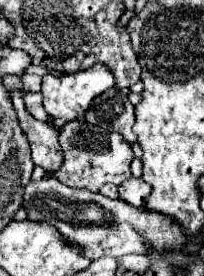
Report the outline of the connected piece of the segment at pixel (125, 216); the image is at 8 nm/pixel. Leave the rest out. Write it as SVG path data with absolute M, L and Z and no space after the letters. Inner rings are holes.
M42 177L40 181L30 181L24 191L22 207L28 211L30 221L50 223L52 227L56 227L60 231L60 235L68 243L80 245L84 249L84 255L88 255L90 259L100 259L100 257L118 259L118 257L132 255L132 253L148 255L152 251L182 251L188 241L188 235L184 233L184 229L178 225L178 221L174 217L168 217L160 211L158 213L150 211L146 207L134 207L122 199L110 199L110 197L104 197L100 193L92 193L86 189L72 189L72 187L56 181L54 177Z

